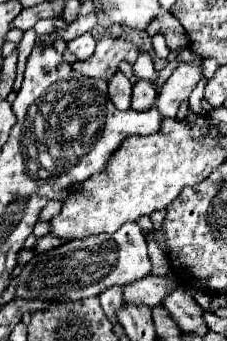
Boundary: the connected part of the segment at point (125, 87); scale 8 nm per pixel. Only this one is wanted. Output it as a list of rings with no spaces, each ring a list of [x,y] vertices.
[[[117,72],[109,82],[109,98],[119,110],[131,108],[131,82],[123,72]]]

